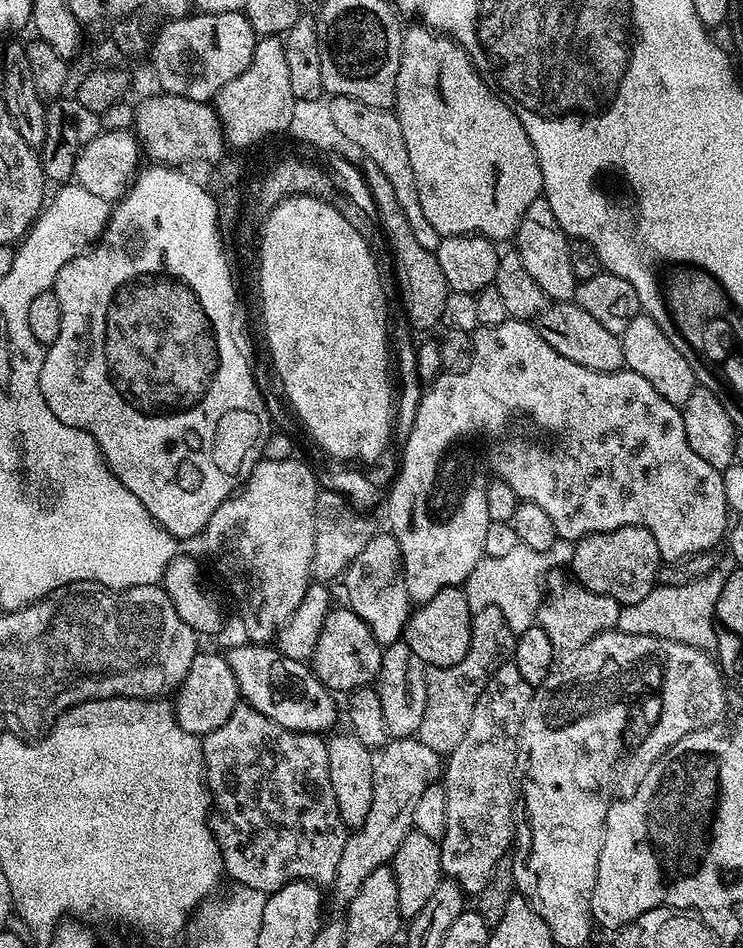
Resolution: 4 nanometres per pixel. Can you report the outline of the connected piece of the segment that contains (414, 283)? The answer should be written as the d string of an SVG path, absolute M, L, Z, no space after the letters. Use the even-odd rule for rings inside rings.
M391 194L378 197L376 212L379 227L383 234L385 232L388 235L388 244L392 247L392 260L396 263L396 284L400 287L400 300L408 315L407 323L416 330L437 327L442 318L442 310L446 310L446 298L450 289L442 275L442 268L436 261L436 253L418 246L418 238L414 238L414 230L410 230L410 222L406 222L406 214L402 214L398 206L398 198Z

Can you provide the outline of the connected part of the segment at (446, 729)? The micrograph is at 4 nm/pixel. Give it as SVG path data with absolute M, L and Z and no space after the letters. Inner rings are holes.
M489 606L472 617L472 637L470 650L458 666L428 668L426 671L426 714L422 714L422 726L418 739L426 742L438 753L447 754L462 742L462 734L470 726L470 717L474 714L474 702L482 694L486 682L496 673L496 668L509 663L518 648L518 636L512 632L510 622L502 610ZM440 704L456 704L456 724L448 724L448 716L440 712Z

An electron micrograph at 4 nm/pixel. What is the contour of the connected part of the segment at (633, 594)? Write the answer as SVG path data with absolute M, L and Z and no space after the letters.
M631 524L613 532L595 532L575 541L571 575L577 584L594 594L614 598L621 606L637 604L657 587L658 573L662 567L660 544L648 528Z

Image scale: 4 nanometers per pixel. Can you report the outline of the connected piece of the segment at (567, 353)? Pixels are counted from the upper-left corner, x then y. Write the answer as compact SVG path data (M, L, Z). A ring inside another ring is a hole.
M552 302L536 317L534 327L540 337L562 358L570 358L583 368L595 372L618 372L625 367L624 351L620 345L620 336L606 330L606 326L594 322L586 310L574 302Z

